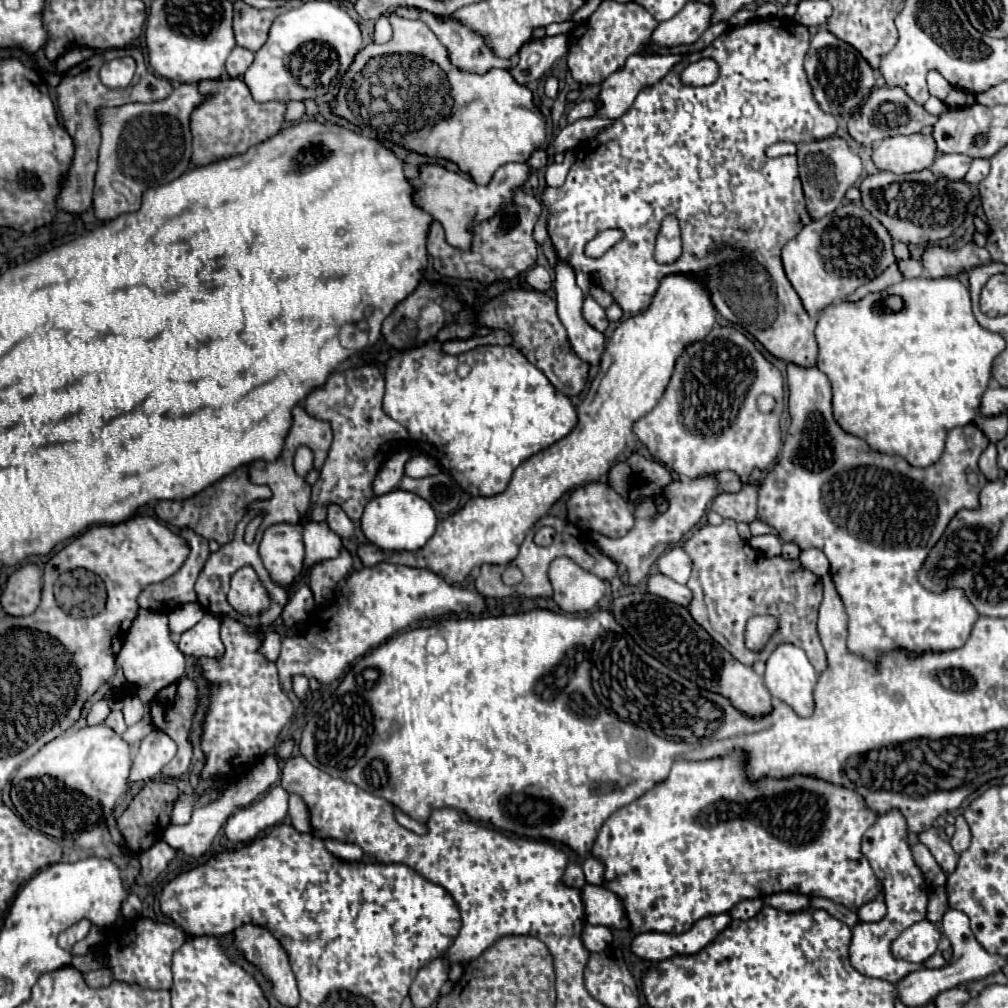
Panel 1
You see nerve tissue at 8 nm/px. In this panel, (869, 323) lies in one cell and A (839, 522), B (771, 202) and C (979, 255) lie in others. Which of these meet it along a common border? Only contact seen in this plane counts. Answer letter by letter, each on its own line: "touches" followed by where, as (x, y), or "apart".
A: touches (866, 441)
B: touches (816, 341)
C: touches (940, 277)

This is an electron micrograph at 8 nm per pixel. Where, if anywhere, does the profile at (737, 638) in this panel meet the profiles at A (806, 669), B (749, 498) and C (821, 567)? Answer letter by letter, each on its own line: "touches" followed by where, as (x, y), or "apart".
A: touches (796, 646)
B: touches (731, 518)
C: touches (808, 569)

